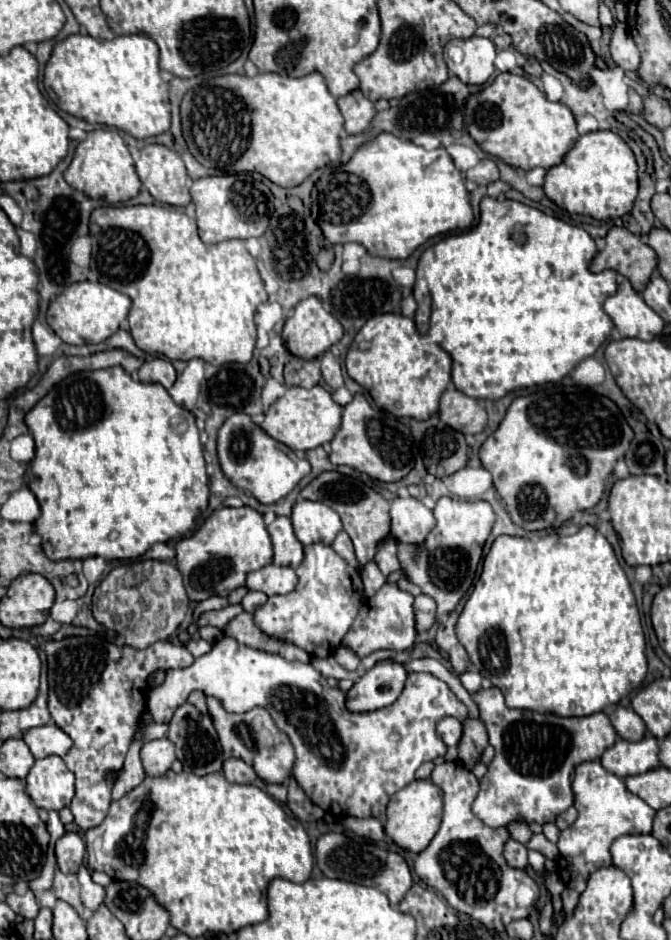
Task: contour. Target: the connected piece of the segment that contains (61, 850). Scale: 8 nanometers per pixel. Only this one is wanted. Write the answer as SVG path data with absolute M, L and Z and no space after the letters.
M66 833L56 841L56 859L58 867L64 873L76 873L84 861L86 843L78 833Z

